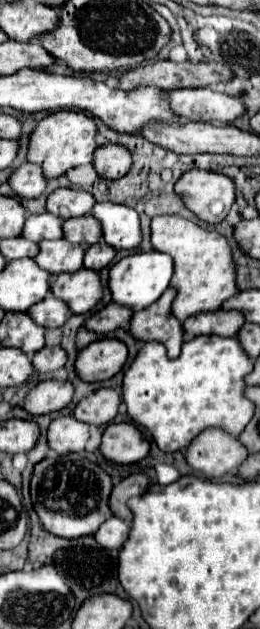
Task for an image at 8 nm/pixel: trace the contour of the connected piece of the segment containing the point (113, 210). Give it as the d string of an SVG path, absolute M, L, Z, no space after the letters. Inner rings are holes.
M97 203L93 215L103 225L103 239L115 249L135 249L141 243L141 223L135 209L117 203Z

